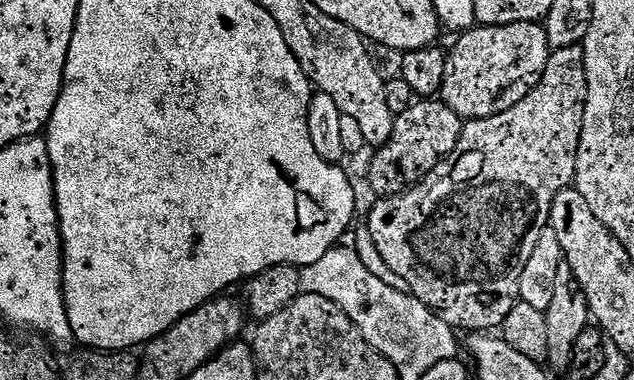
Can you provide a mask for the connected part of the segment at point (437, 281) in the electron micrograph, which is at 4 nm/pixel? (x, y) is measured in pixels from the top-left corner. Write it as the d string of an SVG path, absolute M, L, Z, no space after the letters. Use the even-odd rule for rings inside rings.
M575 45L571 47L563 47L562 49L554 49L550 55L550 61L547 63L546 71L543 73L543 77L538 85L523 98L521 102L516 103L515 107L511 107L510 110L503 111L502 114L491 115L489 118L479 118L477 120L466 120L464 122L461 138L459 143L455 143L455 151L451 151L445 156L444 159L439 162L430 173L418 181L415 185L410 185L408 189L403 193L397 193L393 197L382 197L374 200L373 210L369 213L369 222L367 222L367 228L371 233L372 239L375 241L375 246L379 249L379 254L383 257L383 261L387 263L387 267L391 271L395 271L395 274L400 278L405 279L410 284L410 293L413 296L419 298L428 309L439 315L439 319L443 319L443 323L447 323L453 330L462 331L461 329L469 329L468 331L497 331L505 324L505 317L511 315L511 307L515 307L521 295L521 280L523 279L523 267L527 267L527 259L531 259L531 251L535 251L535 243L539 243L540 233L544 229L549 228L549 216L551 215L551 207L553 206L553 200L555 195L559 191L570 188L577 180L577 156L579 155L579 143L581 142L581 136L583 135L583 119L585 118L585 104L587 103L587 71L585 70L585 51L581 45Z

